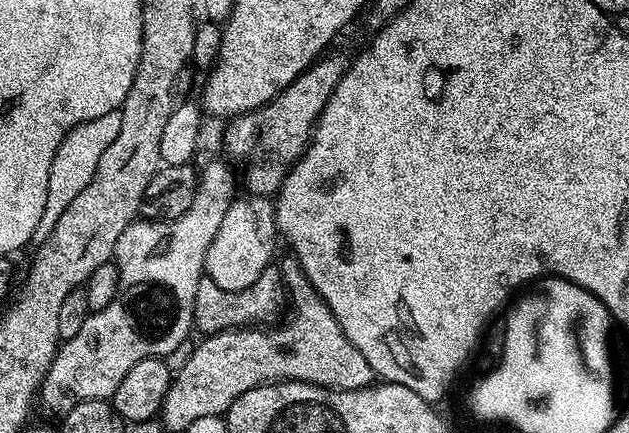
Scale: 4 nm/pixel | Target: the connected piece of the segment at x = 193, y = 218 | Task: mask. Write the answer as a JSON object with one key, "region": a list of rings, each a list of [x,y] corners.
{"region":[[[222,158],[215,159],[201,167],[199,187],[195,190],[193,205],[181,213],[181,217],[167,221],[136,221],[117,237],[115,246],[114,265],[119,271],[117,297],[105,305],[103,311],[92,311],[88,314],[85,325],[72,339],[66,340],[55,353],[55,360],[47,370],[47,376],[39,388],[38,402],[51,415],[62,417],[81,401],[94,399],[110,400],[113,393],[117,393],[117,385],[121,385],[121,377],[137,365],[137,361],[146,359],[163,359],[181,341],[185,341],[192,334],[195,321],[195,298],[197,285],[204,278],[205,257],[209,245],[213,245],[213,237],[217,237],[217,229],[221,229],[221,221],[229,205],[237,198],[237,175],[231,172],[232,164]]]}

